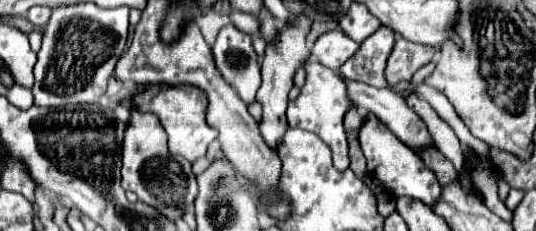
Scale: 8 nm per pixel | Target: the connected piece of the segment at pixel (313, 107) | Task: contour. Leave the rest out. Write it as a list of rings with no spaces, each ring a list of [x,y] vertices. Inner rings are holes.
[[[307,60],[307,64],[303,68],[307,70],[307,82],[301,88],[299,98],[289,102],[289,108],[287,108],[289,126],[297,126],[303,130],[315,132],[331,148],[333,166],[337,170],[345,170],[345,168],[349,168],[349,154],[347,154],[347,136],[345,136],[345,128],[343,128],[343,114],[351,106],[351,102],[347,100],[347,94],[345,94],[345,84],[337,72],[321,66],[319,62]]]

